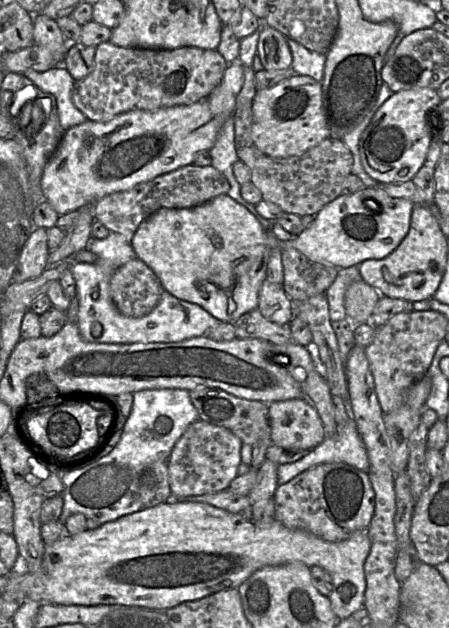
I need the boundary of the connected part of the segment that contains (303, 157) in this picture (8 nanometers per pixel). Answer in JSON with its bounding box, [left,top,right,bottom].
[235,66,353,217]

